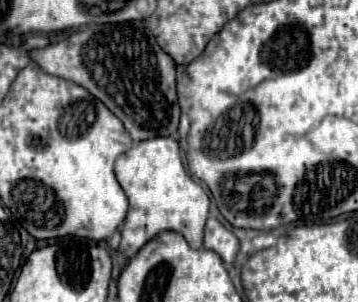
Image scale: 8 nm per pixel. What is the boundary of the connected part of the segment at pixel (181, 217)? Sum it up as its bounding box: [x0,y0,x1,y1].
[115,136,209,258]

